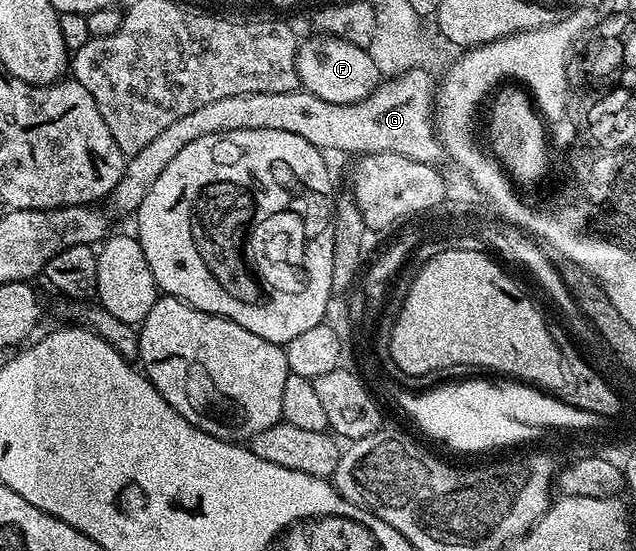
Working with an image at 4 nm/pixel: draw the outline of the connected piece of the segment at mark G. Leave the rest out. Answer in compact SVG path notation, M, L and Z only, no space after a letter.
M426 69L409 70L399 76L392 76L375 86L368 97L357 103L325 103L325 99L317 99L317 95L308 93L302 88L293 91L261 91L249 95L231 95L229 99L217 99L214 103L207 103L205 107L199 107L193 111L193 115L184 115L177 119L157 139L151 140L145 148L137 151L137 155L126 158L123 166L123 177L117 183L109 198L110 204L115 204L119 213L138 214L145 195L149 195L149 187L157 183L157 175L173 163L173 159L187 146L193 143L193 139L201 139L201 135L213 135L225 131L289 131L293 135L301 135L301 139L309 139L313 147L330 151L336 149L339 153L355 153L354 155L366 155L369 153L392 153L393 155L405 155L405 159L413 159L417 163L431 165L431 157L439 153L435 149L435 141L431 141L431 125L427 125L427 101L436 104L437 81Z

